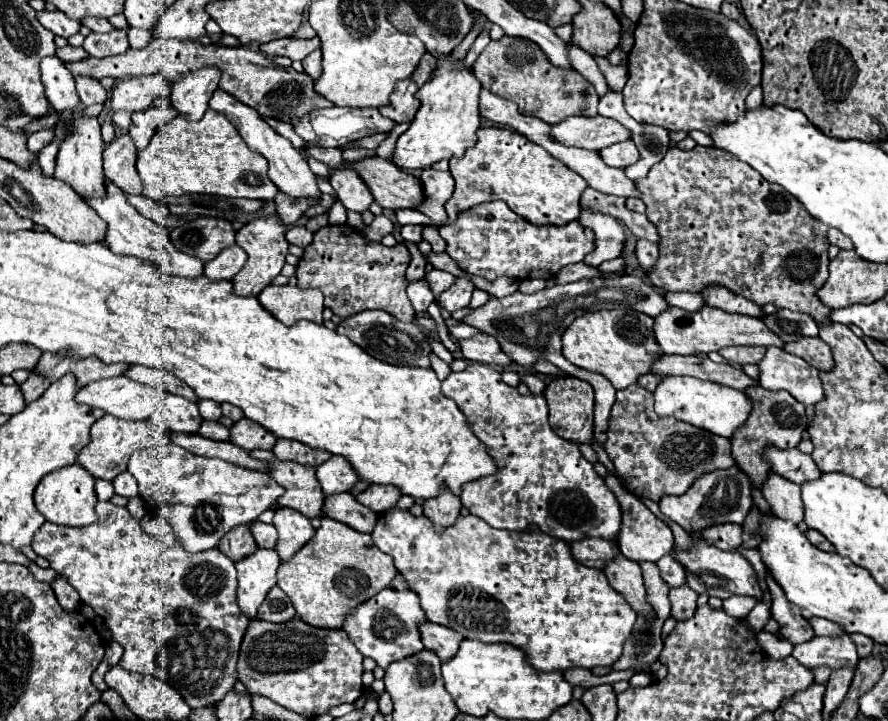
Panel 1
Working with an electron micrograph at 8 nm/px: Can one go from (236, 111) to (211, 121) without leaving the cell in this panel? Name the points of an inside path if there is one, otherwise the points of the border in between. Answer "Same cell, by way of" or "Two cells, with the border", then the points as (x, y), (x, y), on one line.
Two cells, with the border (209, 109), (221, 112), (224, 116), (227, 116), (228, 120), (236, 127), (240, 136), (244, 139), (244, 142), (250, 147), (250, 150), (265, 158)

